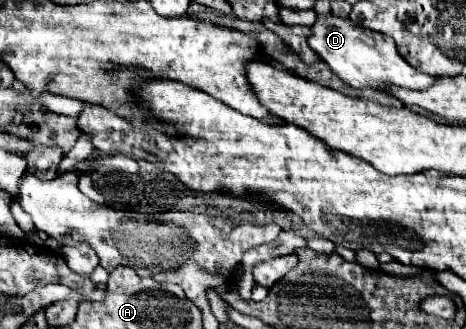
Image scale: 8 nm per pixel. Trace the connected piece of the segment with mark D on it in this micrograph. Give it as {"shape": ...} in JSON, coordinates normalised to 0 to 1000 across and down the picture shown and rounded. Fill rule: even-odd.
{"shape":[[[682,49],[670,79],[670,109],[661,116],[665,146],[755,267],[803,267],[833,274],[837,261],[863,261],[876,274],[914,274],[936,249],[936,231],[906,225],[888,213],[850,152],[850,134],[837,109],[798,97],[790,85],[755,73],[747,55],[725,49]]]}

